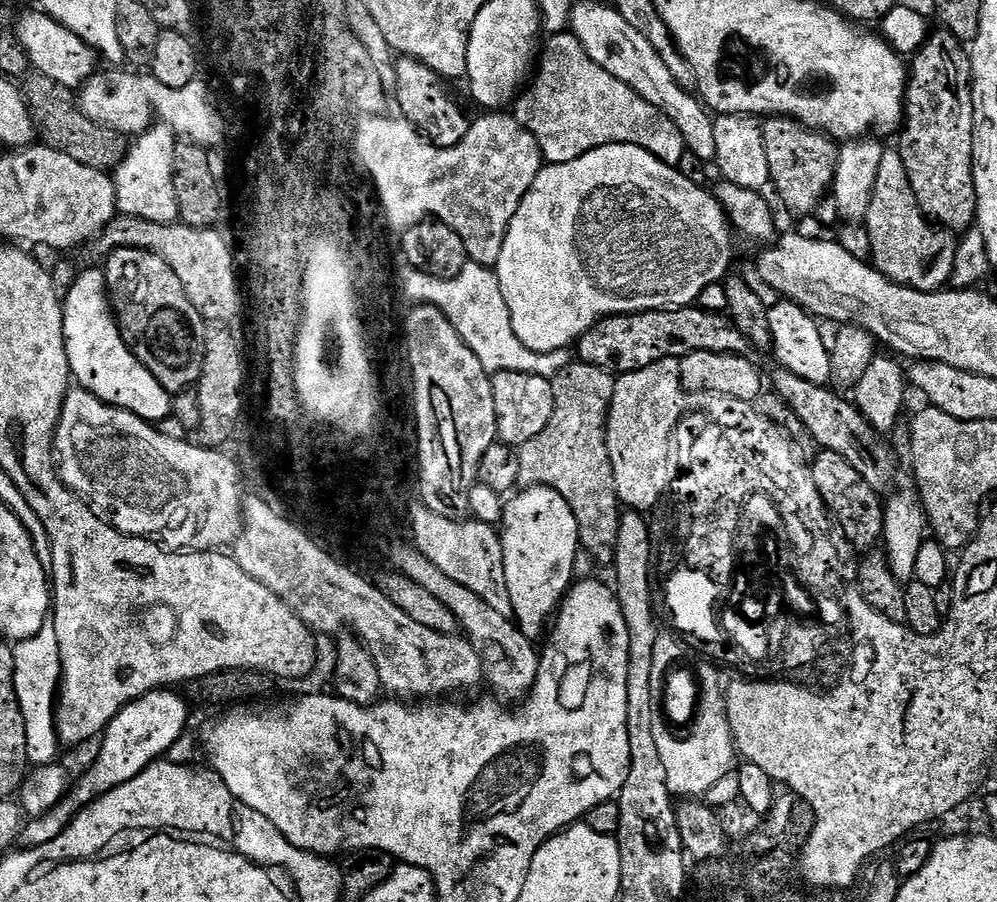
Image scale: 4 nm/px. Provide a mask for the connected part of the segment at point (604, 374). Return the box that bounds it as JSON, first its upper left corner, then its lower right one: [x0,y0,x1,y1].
[518,362,622,558]

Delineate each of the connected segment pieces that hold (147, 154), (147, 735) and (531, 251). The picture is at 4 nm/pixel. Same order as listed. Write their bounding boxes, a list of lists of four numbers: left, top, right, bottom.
[[113,122,179,224],[19,690,189,848],[494,144,733,353]]

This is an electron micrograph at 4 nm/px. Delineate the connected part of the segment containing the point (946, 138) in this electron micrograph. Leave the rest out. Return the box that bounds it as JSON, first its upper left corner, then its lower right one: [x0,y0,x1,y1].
[898,30,976,234]

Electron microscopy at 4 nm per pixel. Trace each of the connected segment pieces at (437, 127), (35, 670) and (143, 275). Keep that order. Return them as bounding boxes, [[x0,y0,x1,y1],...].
[[394,56,470,148],[14,630,62,765],[102,248,206,393]]

